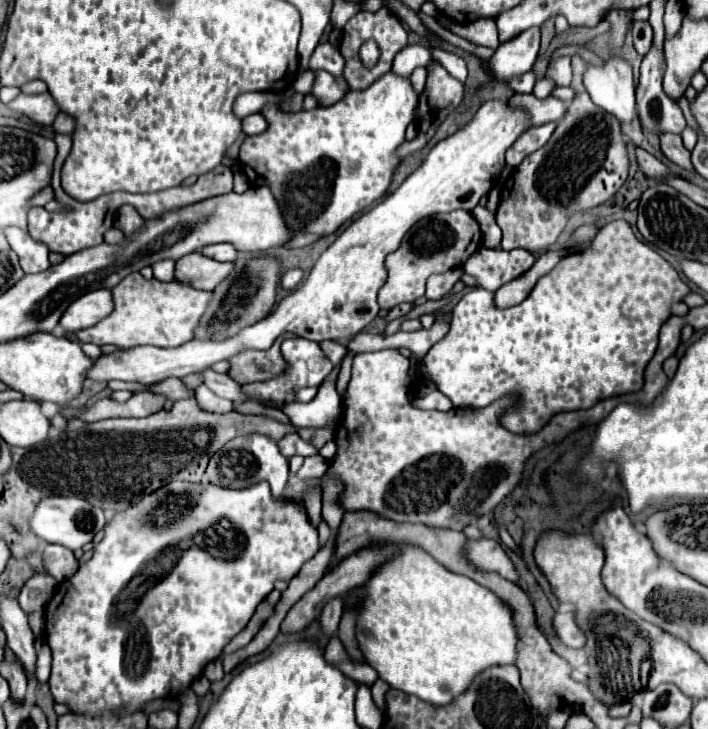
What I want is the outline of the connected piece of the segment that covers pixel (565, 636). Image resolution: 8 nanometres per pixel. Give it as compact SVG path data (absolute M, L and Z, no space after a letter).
M572 611L556 613L554 629L556 629L558 637L564 641L564 645L568 645L568 647L584 647L586 645L586 635L578 627L578 623L574 621L574 613Z

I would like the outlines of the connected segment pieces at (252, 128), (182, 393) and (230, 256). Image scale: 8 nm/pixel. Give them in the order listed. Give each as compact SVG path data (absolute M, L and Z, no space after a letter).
M248 115L246 119L242 119L242 131L246 135L258 135L258 133L264 133L268 127L268 121L266 117L262 115Z
M174 377L164 379L162 383L156 383L156 385L152 387L152 391L154 391L154 393L162 393L162 395L170 397L172 401L178 401L178 399L190 399L190 397L194 397L194 389L188 389L188 387L184 385L184 381L174 379Z
M218 243L218 245L204 247L202 253L216 261L236 261L236 257L238 257L238 251L234 247L230 247L230 243Z

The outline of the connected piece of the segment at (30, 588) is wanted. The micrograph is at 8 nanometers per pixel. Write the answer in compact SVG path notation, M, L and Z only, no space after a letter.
M34 573L34 575L26 581L26 585L22 587L22 591L20 591L20 597L18 597L20 607L22 607L26 613L44 609L46 603L52 599L54 585L56 585L56 579L54 579L52 575Z

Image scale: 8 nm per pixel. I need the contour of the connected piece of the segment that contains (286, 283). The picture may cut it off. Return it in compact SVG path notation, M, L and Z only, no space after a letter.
M288 269L282 275L282 287L284 289L294 289L302 279L304 279L304 271L302 269Z

